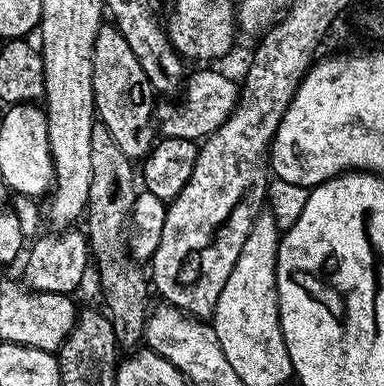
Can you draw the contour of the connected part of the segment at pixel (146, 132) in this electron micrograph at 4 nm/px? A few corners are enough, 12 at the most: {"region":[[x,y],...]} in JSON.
{"region":[[116,26],[95,38],[93,106],[129,160],[155,143],[155,93]]}

